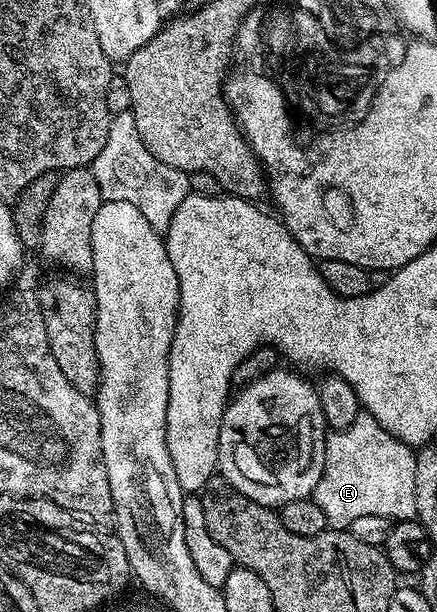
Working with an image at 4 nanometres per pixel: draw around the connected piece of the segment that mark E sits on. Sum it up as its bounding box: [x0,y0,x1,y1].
[313,413,415,529]

